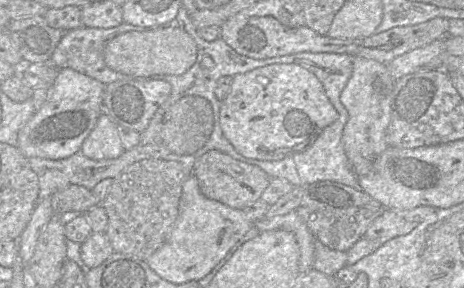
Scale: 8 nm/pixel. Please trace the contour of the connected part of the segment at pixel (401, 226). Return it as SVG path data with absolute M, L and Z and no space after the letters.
M418 206L408 210L384 209L363 236L347 251L346 264L353 265L387 241L410 233L437 209L432 206Z

